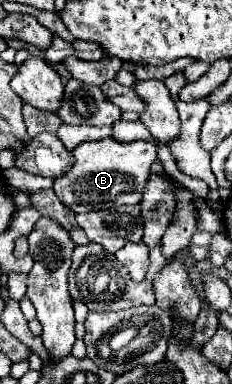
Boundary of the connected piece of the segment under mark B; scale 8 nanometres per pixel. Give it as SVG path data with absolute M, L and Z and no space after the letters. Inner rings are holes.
M107 136L95 142L83 142L73 150L75 166L63 176L55 178L55 194L75 214L91 210L107 210L123 204L139 204L143 200L143 188L149 180L149 168L157 156L153 142L117 142Z

